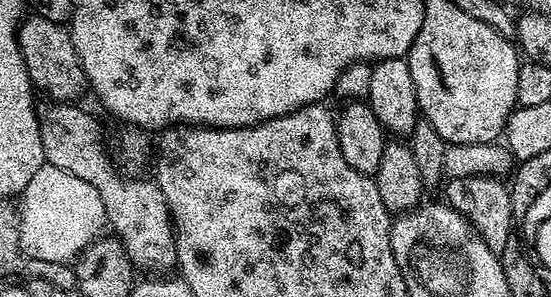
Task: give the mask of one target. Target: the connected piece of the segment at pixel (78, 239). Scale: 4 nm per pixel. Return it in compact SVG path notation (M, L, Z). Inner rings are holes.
M44 164L18 198L20 244L26 256L46 262L69 263L101 235L106 208L91 183L65 168Z

